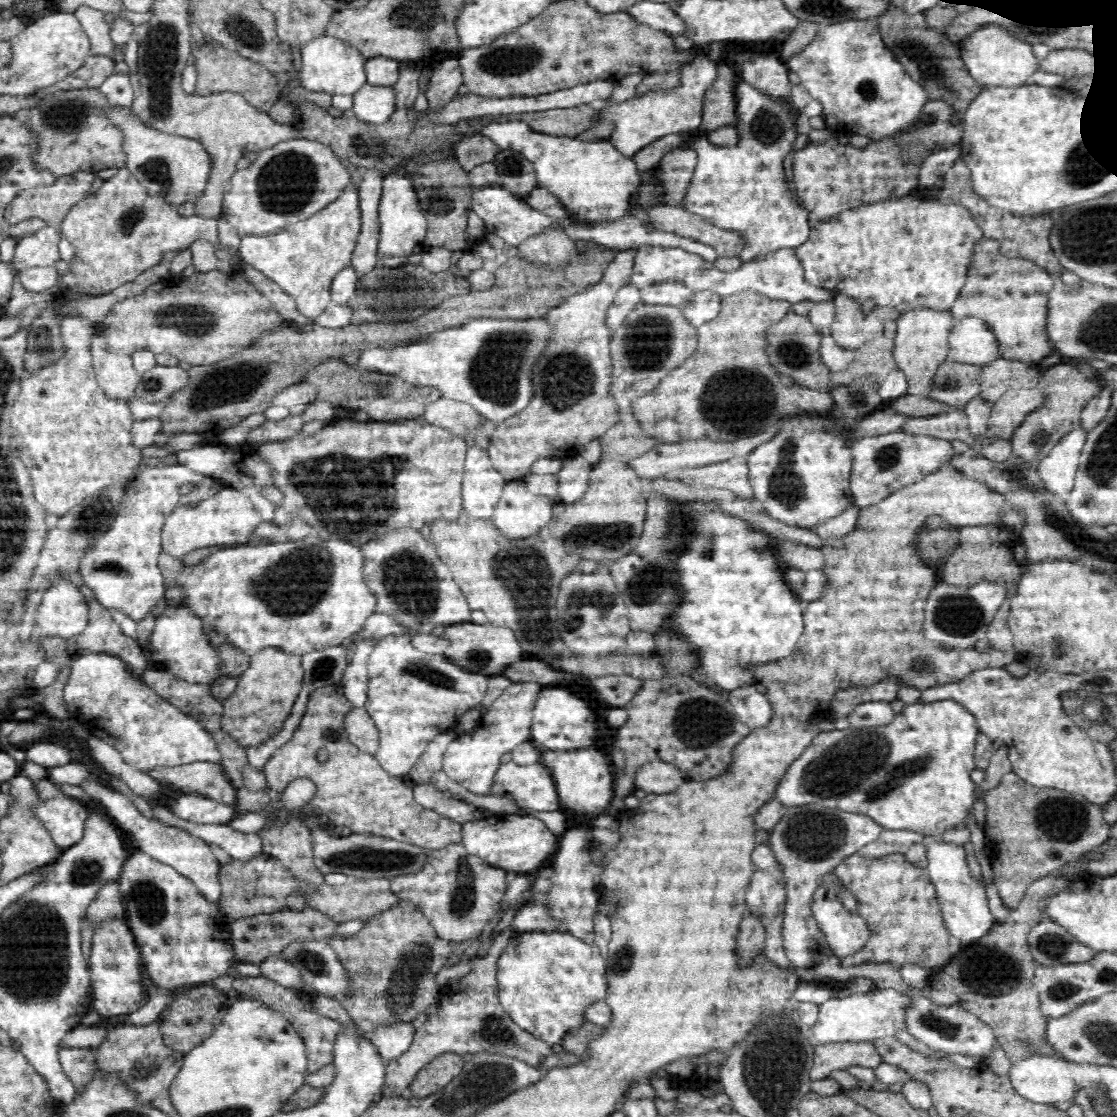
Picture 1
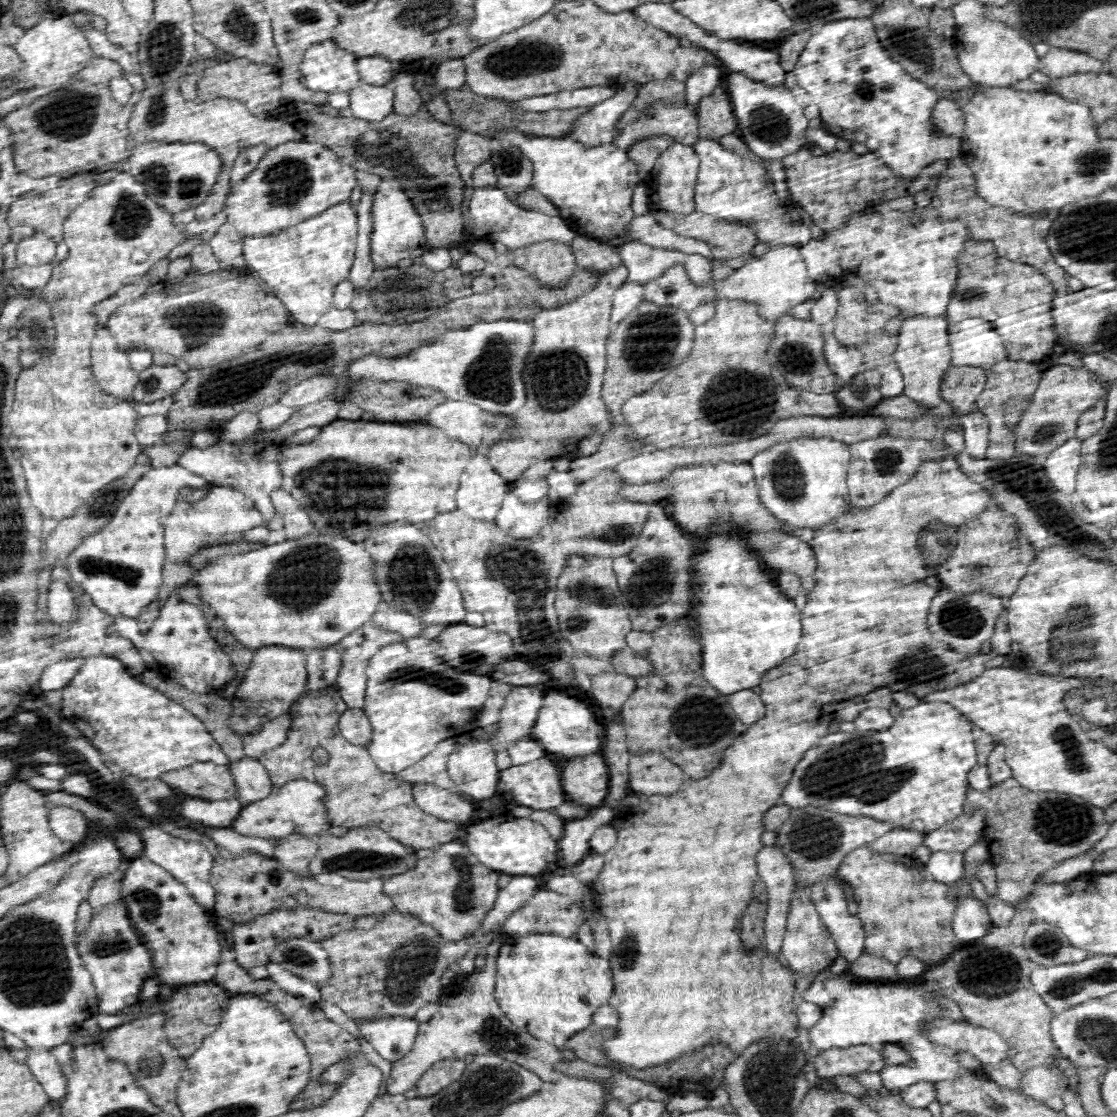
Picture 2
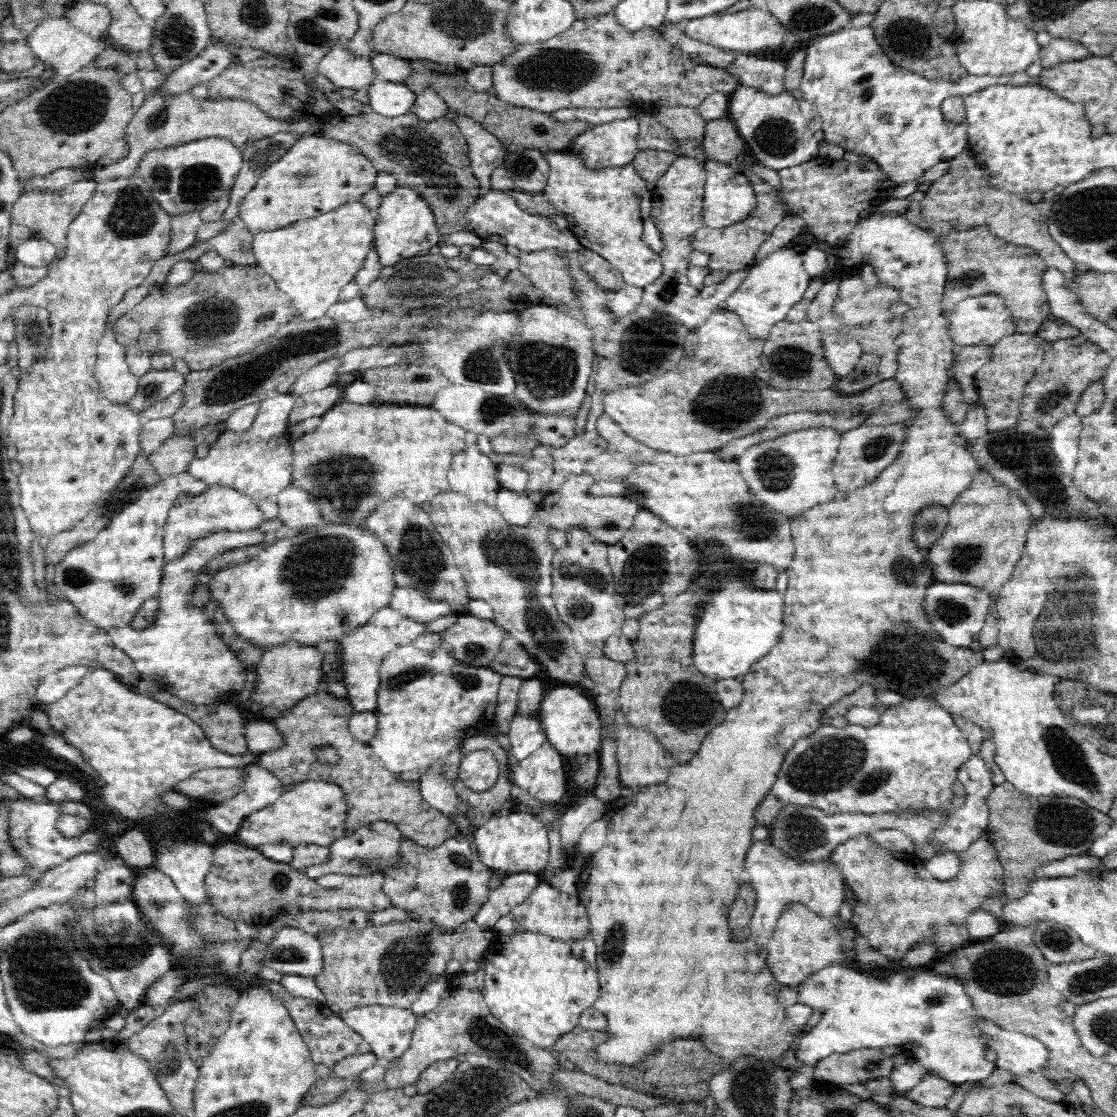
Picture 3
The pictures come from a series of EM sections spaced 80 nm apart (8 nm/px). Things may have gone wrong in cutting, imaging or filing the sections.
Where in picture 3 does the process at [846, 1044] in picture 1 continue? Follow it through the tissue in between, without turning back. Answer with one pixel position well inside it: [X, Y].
[862, 1065]

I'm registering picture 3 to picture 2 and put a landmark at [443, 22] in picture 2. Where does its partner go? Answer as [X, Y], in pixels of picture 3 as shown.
[468, 26]

